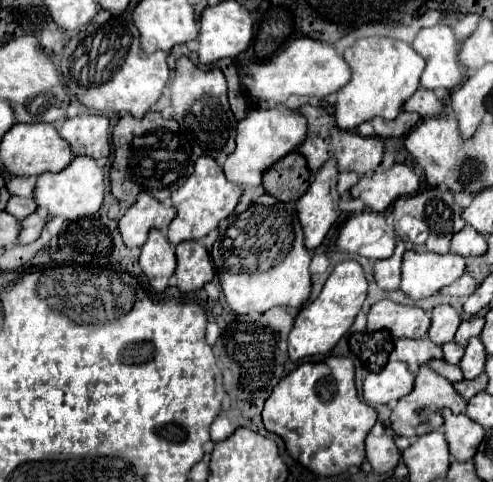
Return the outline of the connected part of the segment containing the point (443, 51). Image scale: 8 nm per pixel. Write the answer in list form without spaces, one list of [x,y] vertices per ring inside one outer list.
[[[435,24],[431,28],[421,28],[413,40],[413,48],[427,62],[421,76],[423,88],[453,90],[461,84],[463,74],[459,62],[459,44],[451,26]]]

